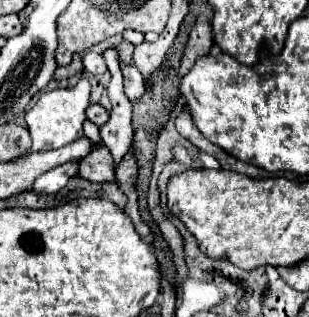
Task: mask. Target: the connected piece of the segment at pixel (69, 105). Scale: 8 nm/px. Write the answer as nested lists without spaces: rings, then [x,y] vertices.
[[[81,77],[75,87],[67,89],[55,89],[55,91],[45,91],[45,97],[41,97],[33,111],[25,113],[25,123],[31,135],[31,151],[49,151],[49,149],[59,149],[77,137],[83,135],[83,121],[85,121],[85,109],[89,107],[89,93],[91,85],[87,77]]]

